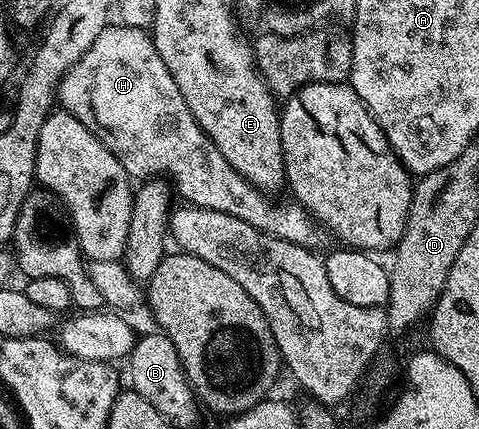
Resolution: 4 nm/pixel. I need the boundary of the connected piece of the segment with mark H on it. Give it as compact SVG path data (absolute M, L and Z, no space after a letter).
M116 26L106 27L97 41L89 45L89 53L65 72L57 90L58 106L88 127L111 150L113 157L121 161L132 180L166 177L184 204L227 213L281 241L319 249L324 228L304 207L294 201L275 204L270 194L247 183L221 157L221 149L213 145L189 113L185 97L177 89L173 73L165 69L165 61L161 61L161 53L157 53L150 34L141 28Z

